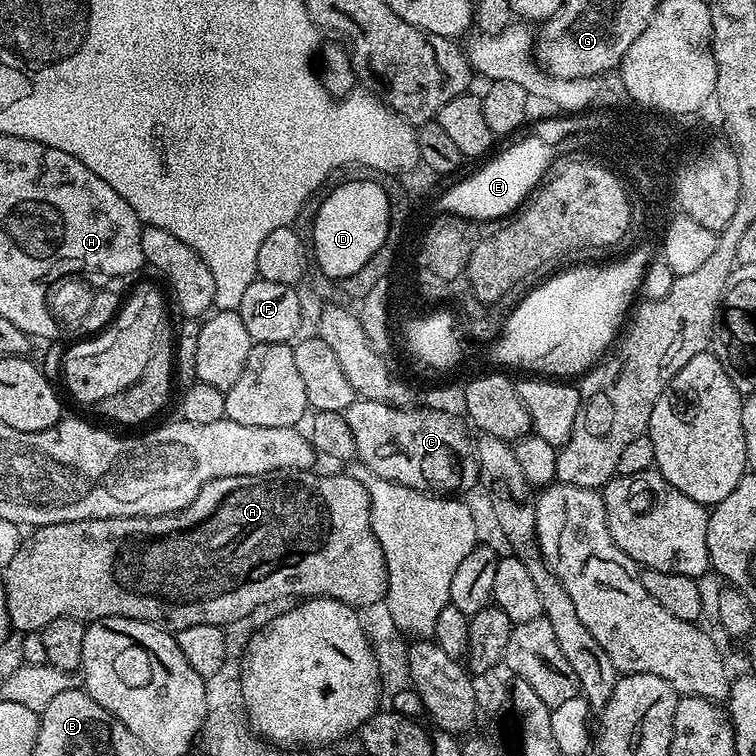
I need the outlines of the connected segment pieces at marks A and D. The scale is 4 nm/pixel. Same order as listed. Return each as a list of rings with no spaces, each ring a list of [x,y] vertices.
[[[289,470],[286,472],[267,472],[264,476],[227,476],[214,478],[198,490],[194,502],[169,516],[119,516],[118,518],[98,518],[97,520],[75,520],[61,524],[47,524],[35,529],[32,537],[21,543],[14,558],[2,568],[4,580],[2,586],[6,590],[6,610],[12,628],[20,634],[40,632],[54,618],[74,618],[91,622],[107,616],[134,618],[142,622],[157,624],[173,634],[186,630],[190,626],[206,626],[218,624],[225,626],[245,618],[254,606],[262,602],[273,601],[274,598],[311,598],[325,596],[331,600],[342,602],[357,610],[365,610],[371,604],[385,599],[388,590],[388,571],[380,543],[372,533],[370,518],[370,498],[363,479],[355,480],[352,476],[315,476],[312,470]]]
[[[349,178],[326,197],[318,214],[311,217],[313,255],[317,264],[334,281],[344,282],[347,276],[364,272],[375,252],[387,241],[389,207],[382,185],[367,178]]]

